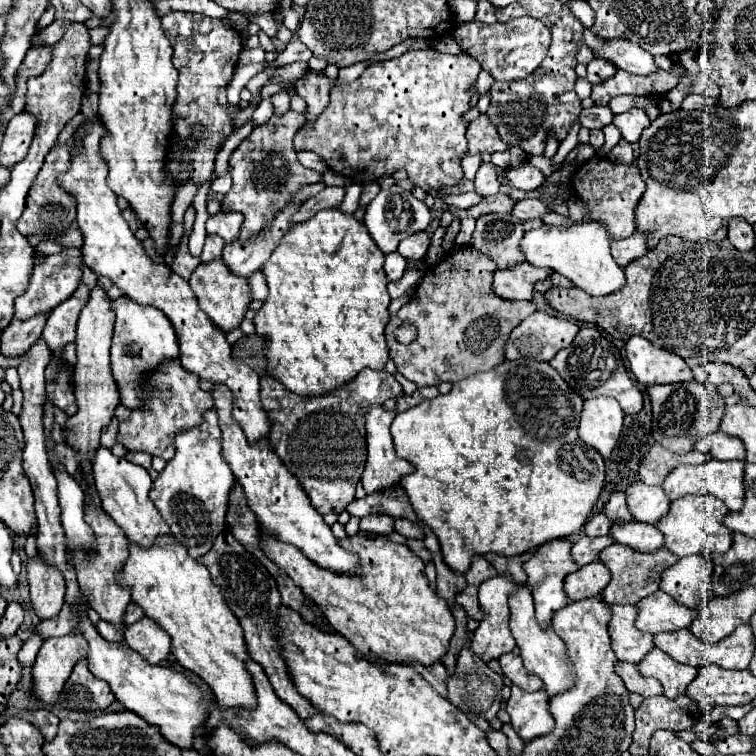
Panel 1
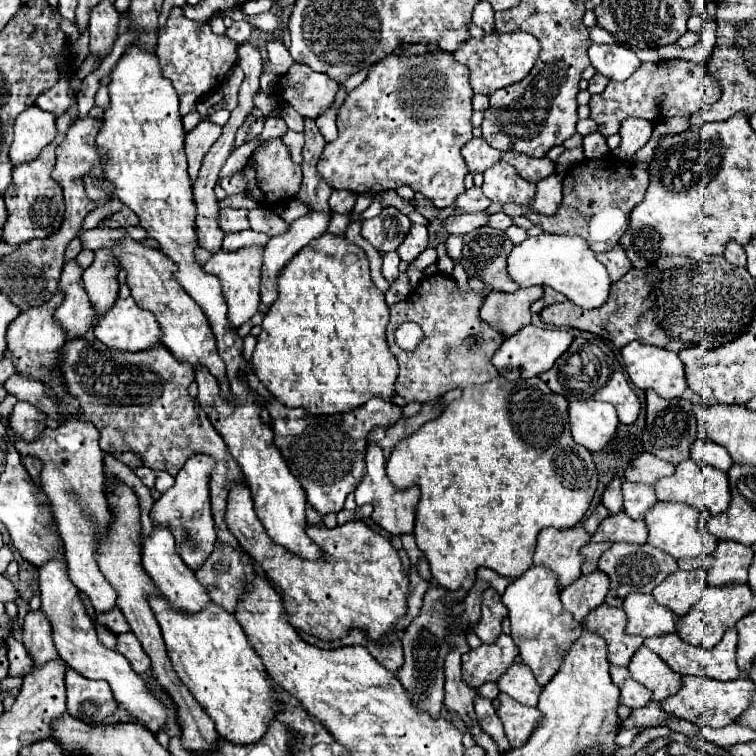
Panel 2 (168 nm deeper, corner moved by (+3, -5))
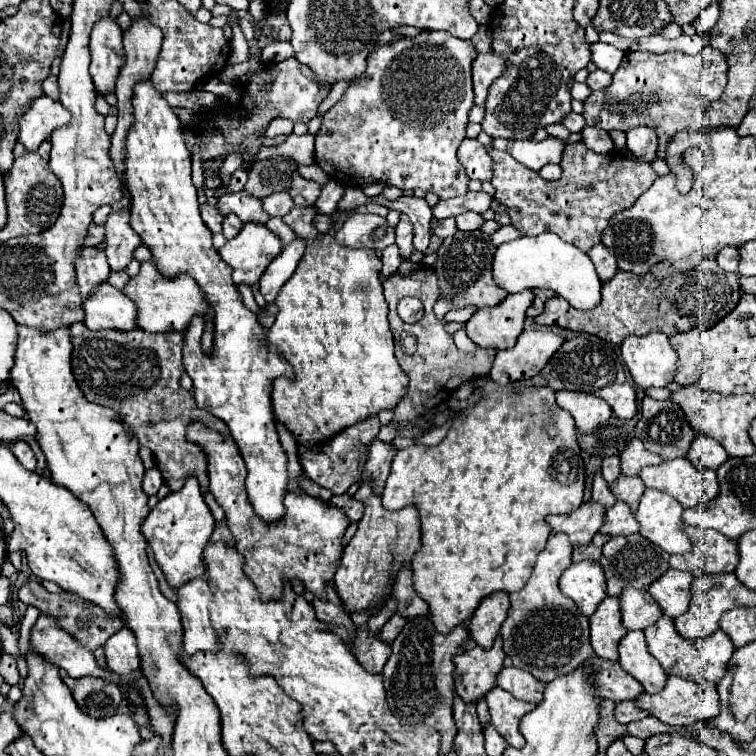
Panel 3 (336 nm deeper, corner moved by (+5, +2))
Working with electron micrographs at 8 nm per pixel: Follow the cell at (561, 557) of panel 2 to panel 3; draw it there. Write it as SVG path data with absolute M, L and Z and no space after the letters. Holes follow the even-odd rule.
M590 500L568 514L548 516L546 522L552 526L552 532L564 532L570 536L572 546L580 546L588 544L604 524L604 508Z

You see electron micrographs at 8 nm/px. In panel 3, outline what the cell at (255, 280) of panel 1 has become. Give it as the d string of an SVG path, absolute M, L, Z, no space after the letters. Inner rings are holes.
M296 238L292 244L284 246L282 254L278 254L278 258L274 258L274 262L266 268L266 272L260 278L260 294L266 298L266 302L276 300L276 294L282 288L282 284L294 274L304 254L304 248L306 244Z

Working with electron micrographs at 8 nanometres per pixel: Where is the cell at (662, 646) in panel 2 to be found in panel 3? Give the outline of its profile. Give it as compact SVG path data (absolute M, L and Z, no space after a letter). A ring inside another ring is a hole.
M664 614L660 616L656 624L648 626L644 634L648 638L648 652L662 664L668 676L674 674L674 676L694 680L694 682L718 682L724 676L728 660L732 658L735 650L729 636L722 629L708 637L698 638L698 640L682 638L676 632L674 622Z

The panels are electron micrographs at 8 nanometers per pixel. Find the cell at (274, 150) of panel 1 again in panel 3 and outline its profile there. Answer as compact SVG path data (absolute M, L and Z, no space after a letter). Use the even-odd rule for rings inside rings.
M294 170L294 180L292 180L292 186L290 186L290 196L294 200L294 206L312 206L318 196L320 196L320 190L322 186L318 182L310 182L310 180L304 180L296 170Z

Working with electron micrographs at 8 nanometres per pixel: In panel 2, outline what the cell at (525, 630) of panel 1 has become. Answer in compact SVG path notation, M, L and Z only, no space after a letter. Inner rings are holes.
M530 567L528 571L524 571L522 577L514 579L506 587L502 603L508 607L508 617L512 623L512 639L520 651L522 663L532 669L538 685L544 687L560 667L558 653L564 647L564 641L572 641L574 631L580 631L580 625L562 607L556 595L556 577L552 577L548 569Z

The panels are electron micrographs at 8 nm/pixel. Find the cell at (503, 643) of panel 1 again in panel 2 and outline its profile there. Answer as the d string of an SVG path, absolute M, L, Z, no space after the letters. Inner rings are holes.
M504 617L502 633L494 643L482 643L462 657L464 681L474 689L484 685L486 681L498 681L498 677L514 663L516 655L518 649L510 637L510 621Z

